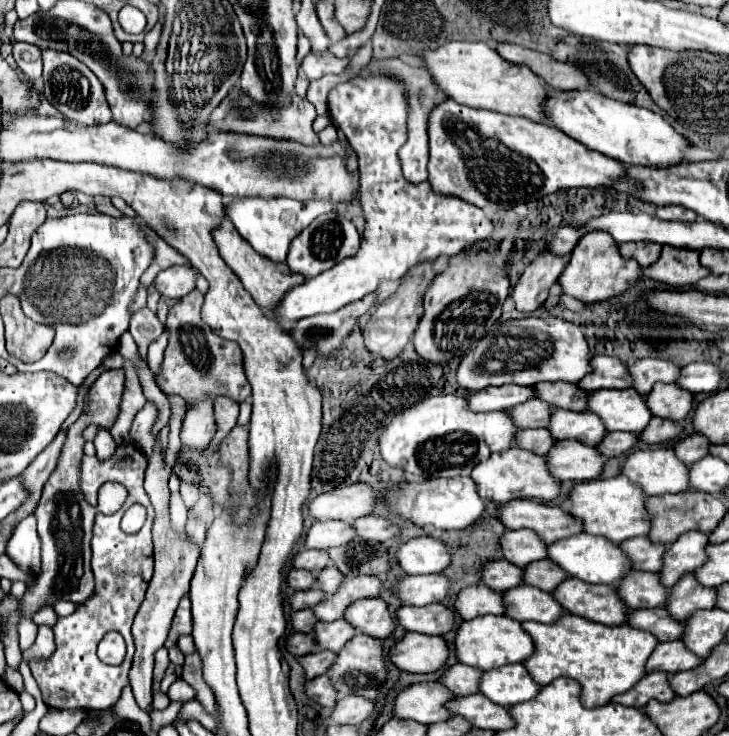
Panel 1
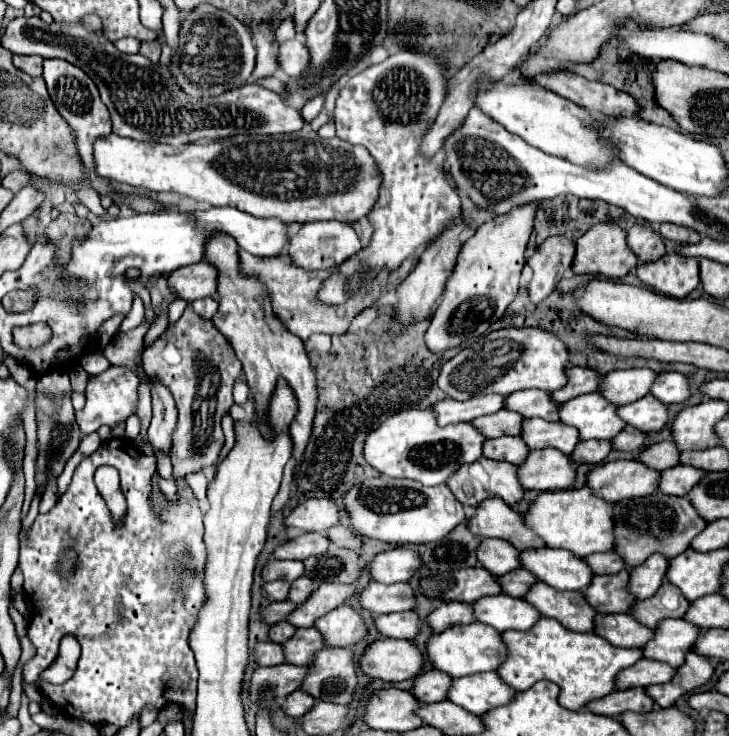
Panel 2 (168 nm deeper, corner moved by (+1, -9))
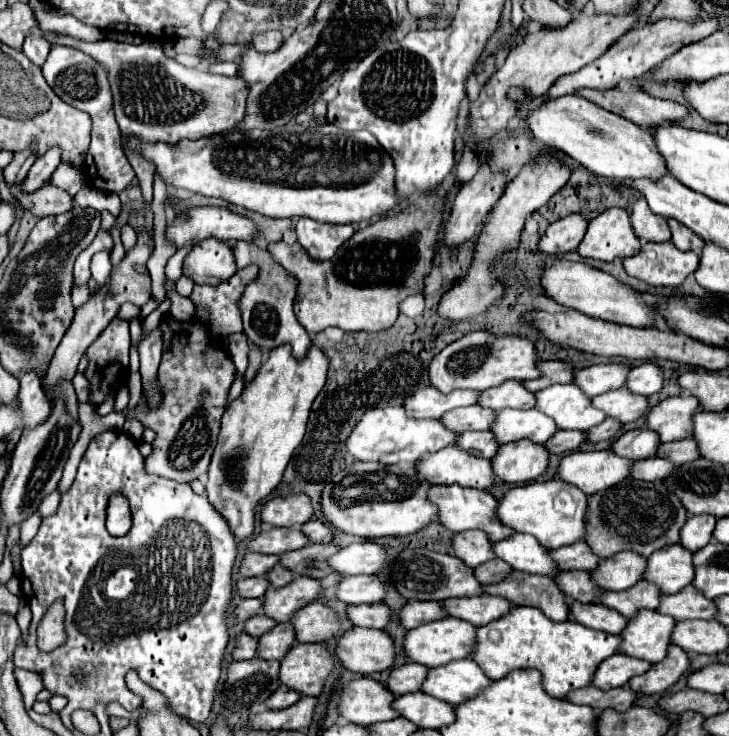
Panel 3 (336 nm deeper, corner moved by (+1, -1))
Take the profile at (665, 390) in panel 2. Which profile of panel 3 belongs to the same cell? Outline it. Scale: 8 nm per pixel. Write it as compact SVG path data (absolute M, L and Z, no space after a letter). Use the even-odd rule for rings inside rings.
M643 363L631 369L631 375L627 377L627 383L625 383L625 387L631 389L633 393L647 395L647 397L653 393L659 393L663 385L665 385L663 369L655 363Z

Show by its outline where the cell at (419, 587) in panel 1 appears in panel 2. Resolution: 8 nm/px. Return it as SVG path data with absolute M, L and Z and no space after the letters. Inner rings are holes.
M369 581L367 587L359 593L359 605L371 615L409 611L415 605L413 589L407 583L385 585L377 581Z

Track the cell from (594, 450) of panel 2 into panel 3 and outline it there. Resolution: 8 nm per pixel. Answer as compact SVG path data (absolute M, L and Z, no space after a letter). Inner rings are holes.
M559 431L555 433L555 439L551 439L551 443L545 443L545 447L551 453L571 453L577 451L583 443L587 443L587 433L583 431Z

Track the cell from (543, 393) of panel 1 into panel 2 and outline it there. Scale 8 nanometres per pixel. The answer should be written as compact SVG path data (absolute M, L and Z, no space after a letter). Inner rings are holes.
M515 391L515 395L507 395L507 407L509 411L515 411L525 417L541 417L545 421L559 421L557 415L557 403L551 399L547 391Z

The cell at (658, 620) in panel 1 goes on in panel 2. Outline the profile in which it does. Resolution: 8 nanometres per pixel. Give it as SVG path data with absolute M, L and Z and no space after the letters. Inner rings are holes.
M597 613L593 633L607 639L615 647L643 647L653 637L653 631L641 625L629 613L627 615Z

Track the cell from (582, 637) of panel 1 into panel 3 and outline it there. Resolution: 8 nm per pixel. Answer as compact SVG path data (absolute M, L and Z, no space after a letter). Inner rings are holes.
M513 607L507 617L477 629L477 649L471 659L483 667L493 681L507 677L515 669L537 669L543 673L543 687L551 697L565 699L569 691L593 683L593 675L603 659L619 653L621 637L587 629L577 621L555 623L537 607Z

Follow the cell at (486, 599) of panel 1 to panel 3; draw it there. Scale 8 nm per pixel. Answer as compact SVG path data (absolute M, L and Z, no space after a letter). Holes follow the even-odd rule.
M407 601L401 609L401 625L405 629L415 629L429 621L445 619L447 611L441 601Z

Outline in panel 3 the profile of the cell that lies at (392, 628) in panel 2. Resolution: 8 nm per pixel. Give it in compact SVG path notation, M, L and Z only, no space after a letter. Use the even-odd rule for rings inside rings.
M373 603L373 605L351 605L347 609L349 619L353 621L353 625L359 627L373 627L373 629L385 629L393 615L391 609L385 603Z

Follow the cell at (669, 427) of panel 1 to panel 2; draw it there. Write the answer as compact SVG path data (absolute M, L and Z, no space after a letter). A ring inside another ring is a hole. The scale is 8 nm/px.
M623 427L623 431L619 431L619 435L615 435L615 439L611 439L611 447L619 449L619 451L637 451L645 445L645 433L641 433L635 427Z

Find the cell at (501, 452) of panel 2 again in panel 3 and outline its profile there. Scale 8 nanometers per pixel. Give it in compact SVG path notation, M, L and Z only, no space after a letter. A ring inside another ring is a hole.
M465 431L459 435L457 447L471 451L471 455L493 459L501 445L491 431Z

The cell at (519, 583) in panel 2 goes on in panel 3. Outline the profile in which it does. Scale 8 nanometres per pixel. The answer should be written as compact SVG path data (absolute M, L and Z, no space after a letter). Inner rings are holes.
M493 559L491 563L483 563L475 569L475 577L479 577L479 583L483 585L491 585L491 583L501 583L509 573L511 573L511 565L505 563L503 559Z

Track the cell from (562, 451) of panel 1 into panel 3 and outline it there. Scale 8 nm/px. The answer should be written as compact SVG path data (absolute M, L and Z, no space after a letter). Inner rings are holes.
M527 439L503 445L499 457L491 459L495 475L505 483L531 483L541 477L549 465L549 451Z

